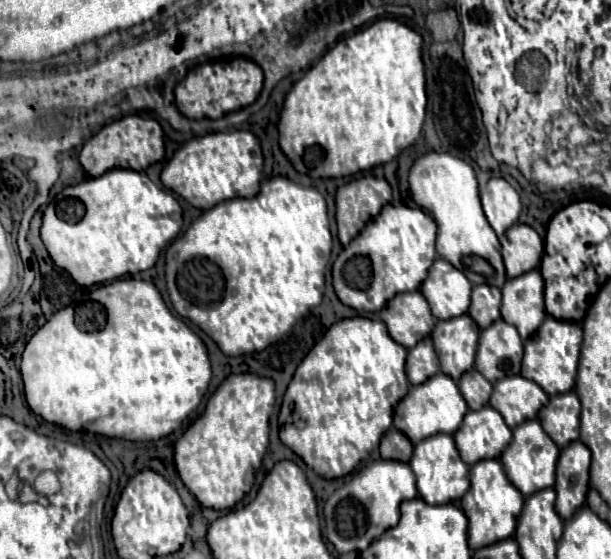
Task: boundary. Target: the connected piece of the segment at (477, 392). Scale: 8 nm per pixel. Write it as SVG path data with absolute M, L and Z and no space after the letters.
M476 369L466 371L460 377L458 387L460 387L460 393L464 395L464 399L468 399L468 407L472 411L488 405L488 399L492 395L492 383L486 381L484 375L480 375L480 371L476 371Z

